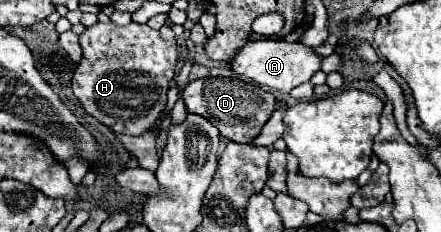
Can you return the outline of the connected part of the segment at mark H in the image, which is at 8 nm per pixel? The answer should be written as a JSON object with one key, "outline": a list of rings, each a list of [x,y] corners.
{"outline":[[[98,22],[80,36],[80,44],[84,56],[74,70],[72,90],[84,110],[116,134],[140,136],[152,128],[166,106],[166,92],[178,60],[178,44],[172,28],[162,26],[160,30],[152,30],[148,24],[138,22],[126,26]]]}

